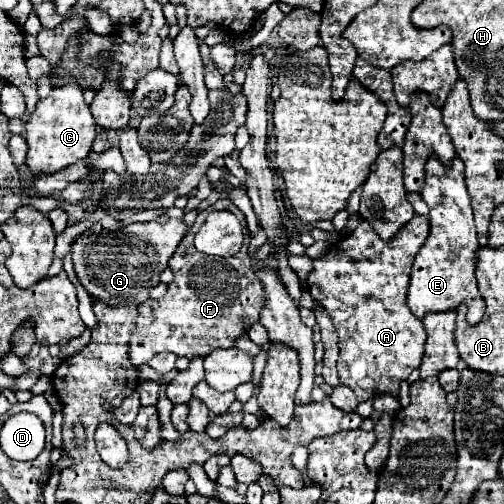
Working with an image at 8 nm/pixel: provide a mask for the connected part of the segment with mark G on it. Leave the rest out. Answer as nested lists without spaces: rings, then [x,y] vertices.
[[[165,215],[149,223],[131,223],[113,233],[83,233],[71,247],[75,275],[95,301],[109,303],[111,307],[139,307],[151,299],[151,287],[159,283],[185,233],[187,227],[181,219],[169,219]]]

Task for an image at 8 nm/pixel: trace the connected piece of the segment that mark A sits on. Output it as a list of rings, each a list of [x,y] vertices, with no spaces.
[[[413,217],[391,241],[379,239],[371,225],[361,219],[349,237],[313,261],[307,289],[329,313],[337,329],[339,383],[351,387],[359,401],[383,393],[397,395],[399,383],[421,365],[427,333],[423,321],[407,305],[407,289],[413,259],[427,235],[427,217]]]

